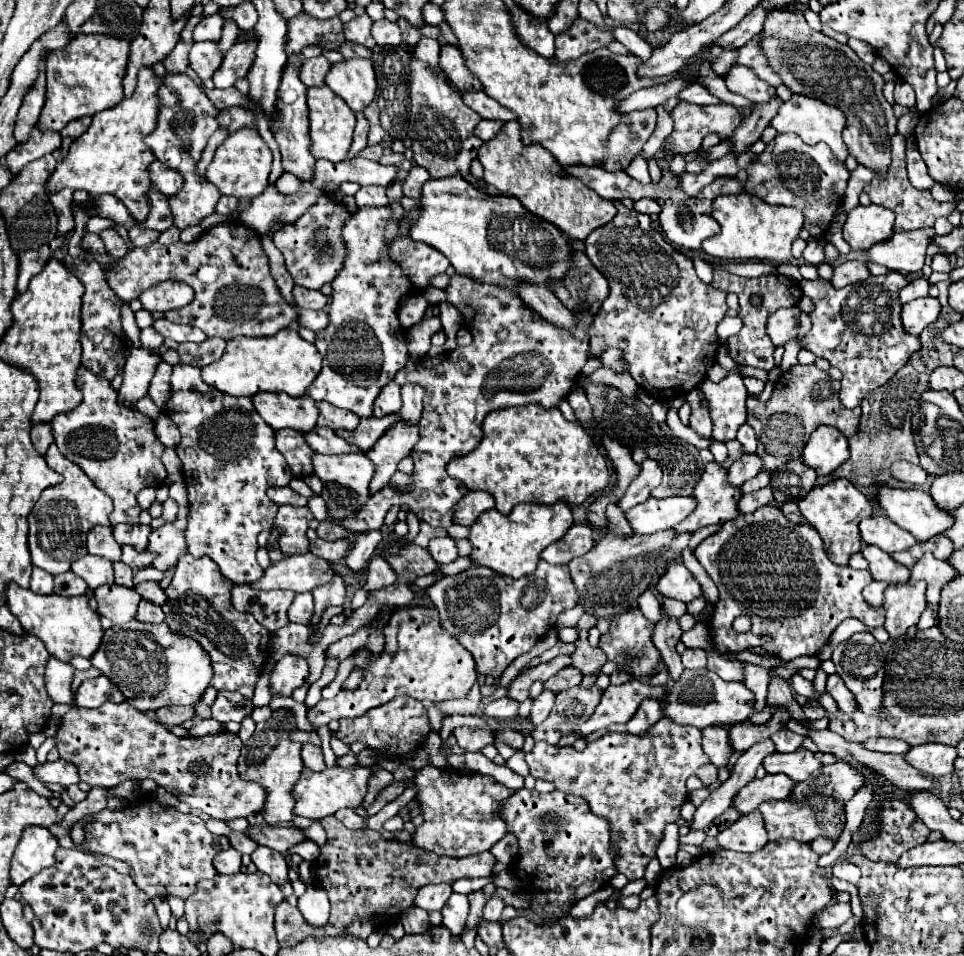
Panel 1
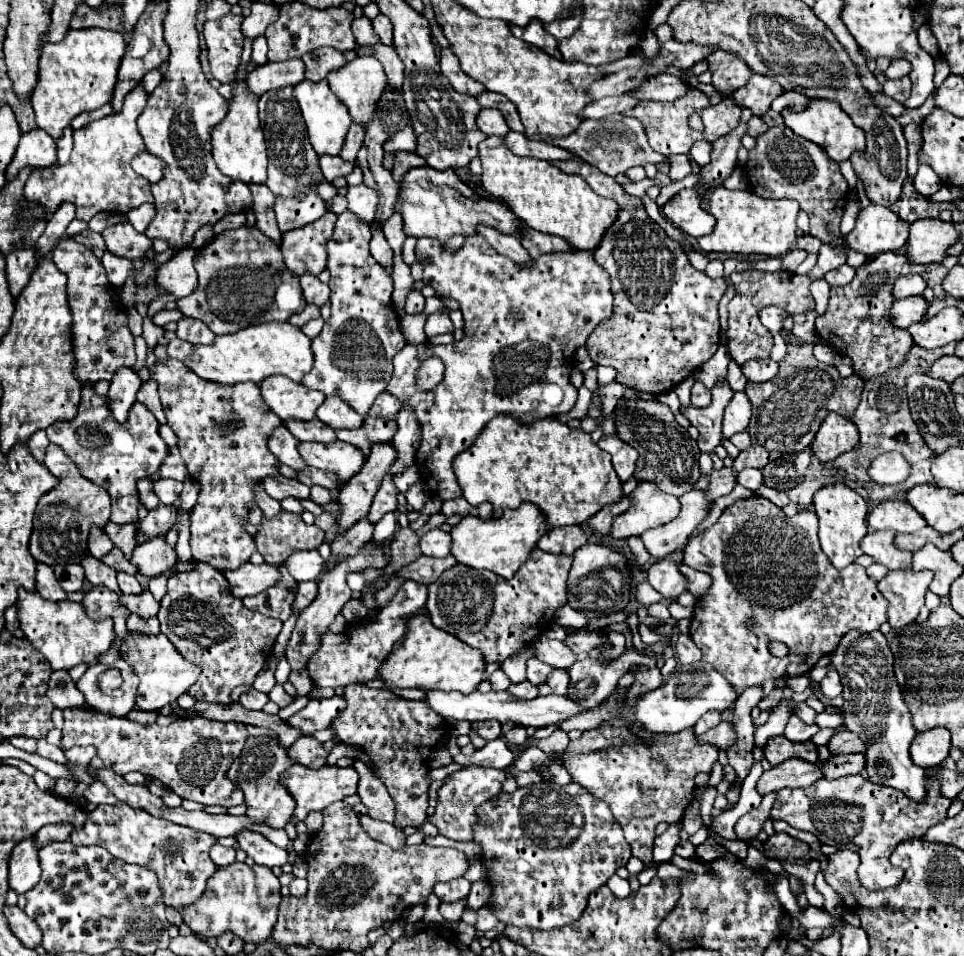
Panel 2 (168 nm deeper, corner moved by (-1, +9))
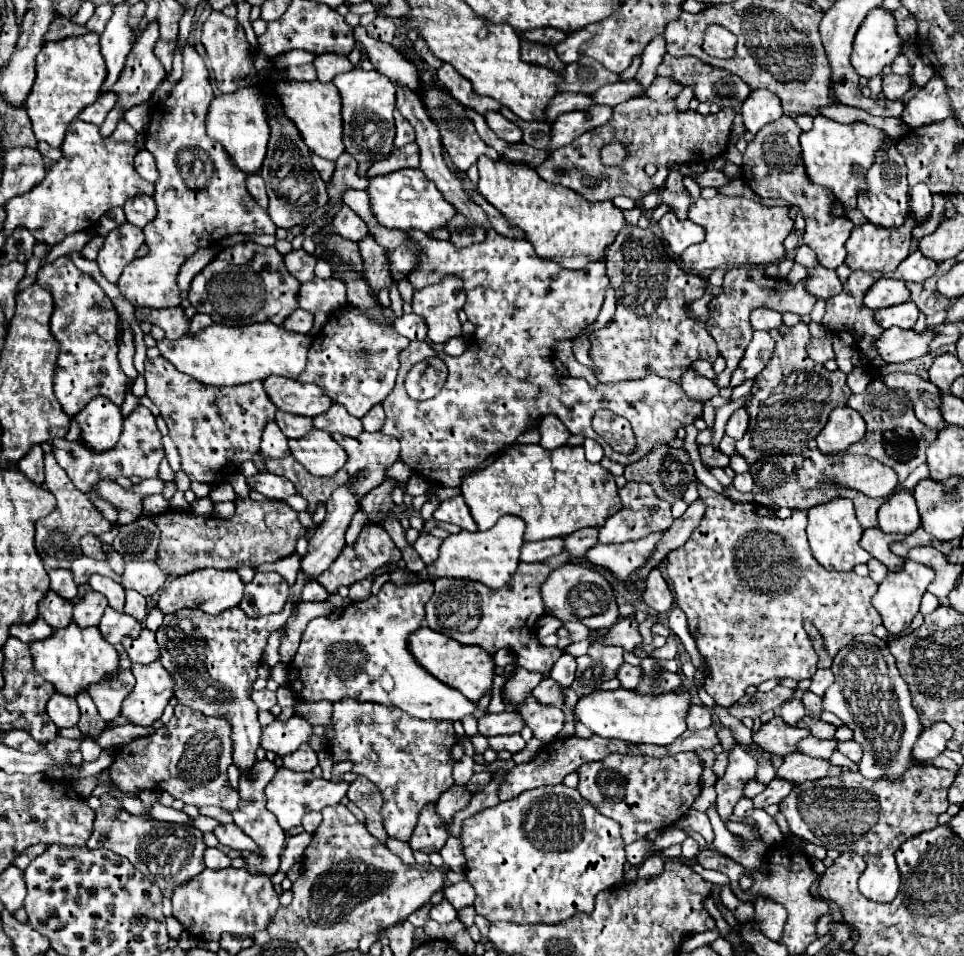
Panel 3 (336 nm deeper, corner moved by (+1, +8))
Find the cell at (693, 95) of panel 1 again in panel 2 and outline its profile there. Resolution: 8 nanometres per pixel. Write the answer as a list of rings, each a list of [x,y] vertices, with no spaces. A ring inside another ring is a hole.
[[[662,73],[658,77],[646,79],[640,91],[634,91],[636,97],[642,97],[642,101],[652,99],[652,101],[676,101],[678,97],[684,97],[692,89],[690,83],[684,83],[682,79]]]

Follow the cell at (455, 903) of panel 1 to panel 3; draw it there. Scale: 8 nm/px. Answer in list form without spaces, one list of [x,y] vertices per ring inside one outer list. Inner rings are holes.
[[[442,900],[440,904],[432,906],[432,910],[430,910],[430,918],[436,920],[438,924],[448,924],[448,922],[452,922],[452,920],[458,918],[458,912],[452,908],[452,904],[450,904],[448,900]]]

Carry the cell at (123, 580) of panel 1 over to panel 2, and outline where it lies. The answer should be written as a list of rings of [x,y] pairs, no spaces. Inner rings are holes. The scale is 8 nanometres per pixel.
[[[118,573],[118,585],[120,585],[120,591],[122,593],[140,593],[142,591],[142,585],[138,583],[136,575],[130,575],[130,573]]]

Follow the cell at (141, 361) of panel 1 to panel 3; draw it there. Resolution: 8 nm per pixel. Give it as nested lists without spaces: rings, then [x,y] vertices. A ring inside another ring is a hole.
[[[94,398],[80,414],[74,416],[74,420],[82,430],[80,442],[94,452],[114,448],[122,432],[120,408],[112,406],[106,398]]]

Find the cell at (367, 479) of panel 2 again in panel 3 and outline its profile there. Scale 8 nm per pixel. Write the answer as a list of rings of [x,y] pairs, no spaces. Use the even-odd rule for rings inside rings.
[[[336,488],[326,502],[326,518],[312,532],[308,540],[308,552],[302,556],[302,572],[308,580],[318,578],[336,560],[336,554],[340,554],[344,548],[346,528],[356,512],[358,502],[350,488]]]

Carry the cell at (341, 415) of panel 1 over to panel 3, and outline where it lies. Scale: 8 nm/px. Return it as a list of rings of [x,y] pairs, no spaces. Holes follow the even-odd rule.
[[[332,404],[328,414],[320,414],[312,420],[314,428],[326,430],[330,434],[342,434],[342,436],[350,436],[350,438],[358,438],[362,434],[362,422],[354,416],[350,416],[344,406],[340,404]]]

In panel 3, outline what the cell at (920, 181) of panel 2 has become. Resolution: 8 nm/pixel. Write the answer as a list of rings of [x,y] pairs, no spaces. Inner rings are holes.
[[[916,184],[910,190],[910,212],[916,218],[916,224],[924,222],[932,214],[932,194],[922,184]]]

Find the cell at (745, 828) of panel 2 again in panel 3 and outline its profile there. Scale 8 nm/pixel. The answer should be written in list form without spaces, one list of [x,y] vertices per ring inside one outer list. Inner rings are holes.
[[[776,776],[776,778],[766,786],[766,790],[754,798],[754,804],[756,804],[756,808],[764,808],[764,806],[768,806],[768,804],[780,804],[780,802],[792,792],[792,788],[794,788],[792,782]]]

